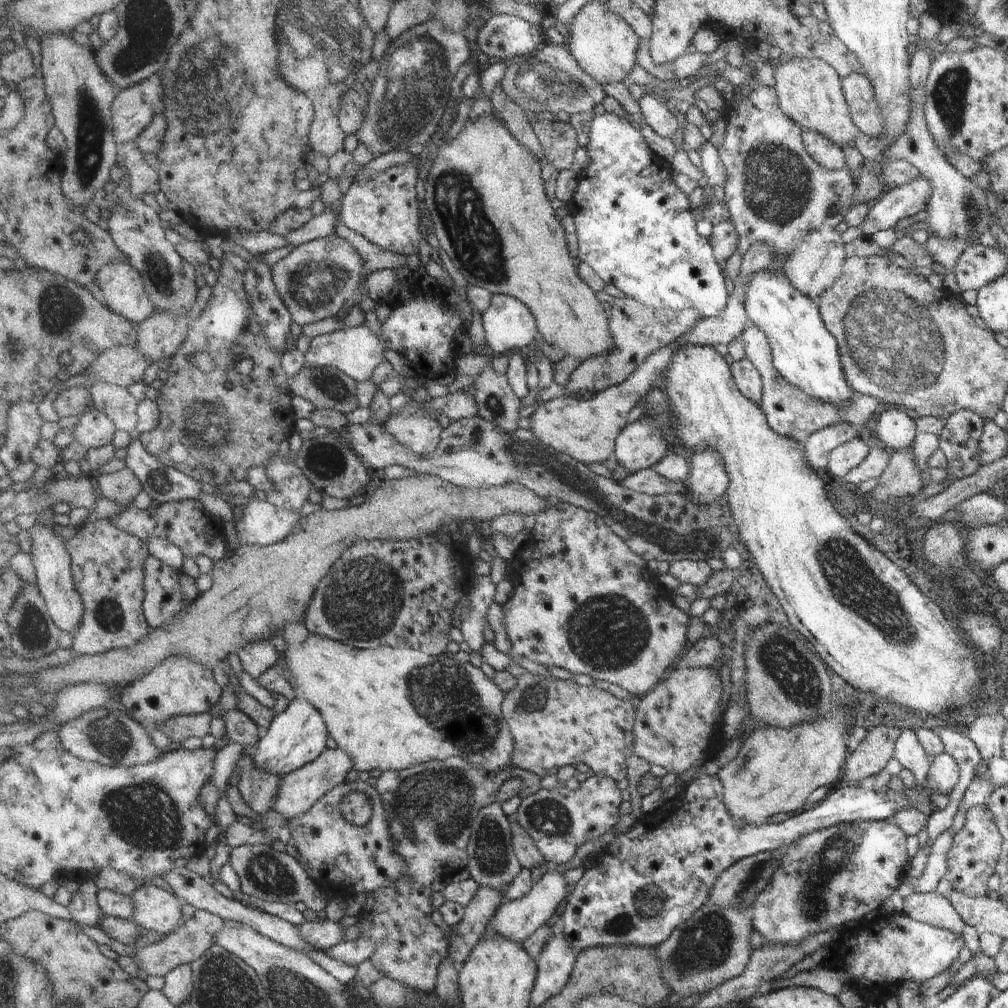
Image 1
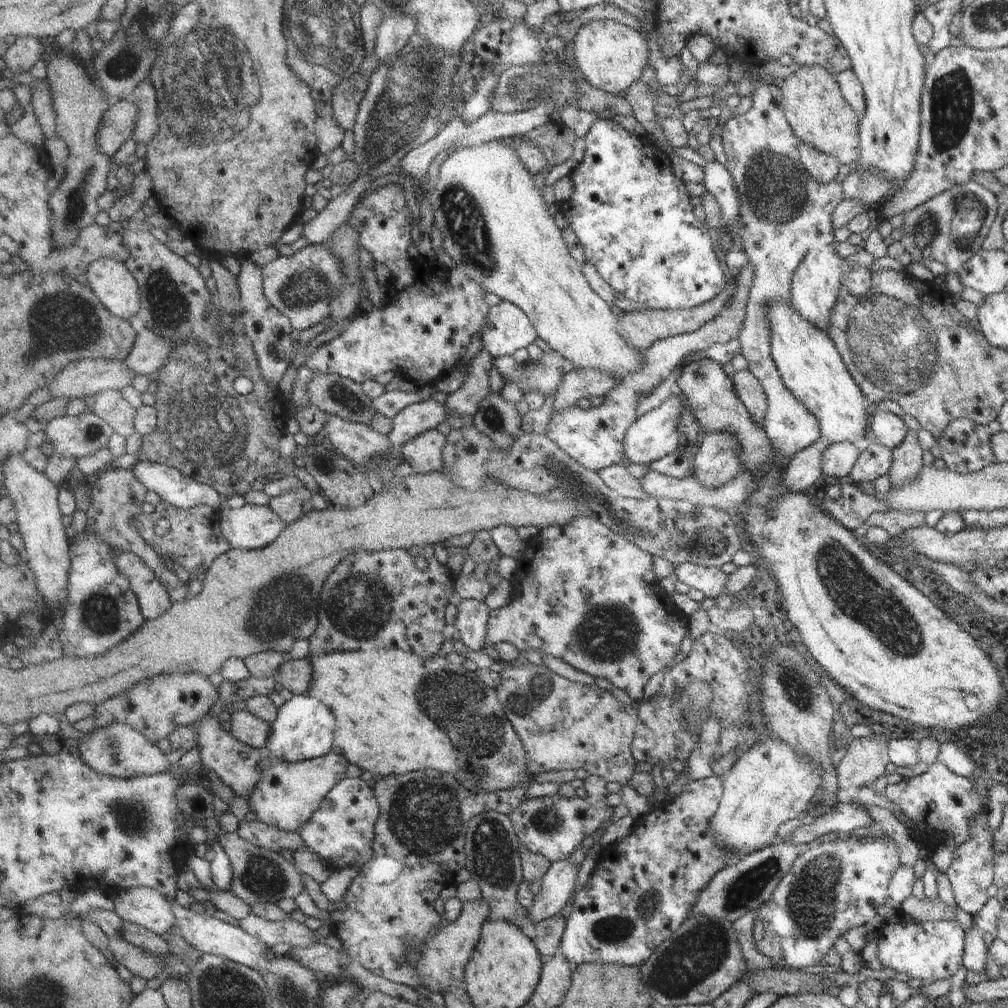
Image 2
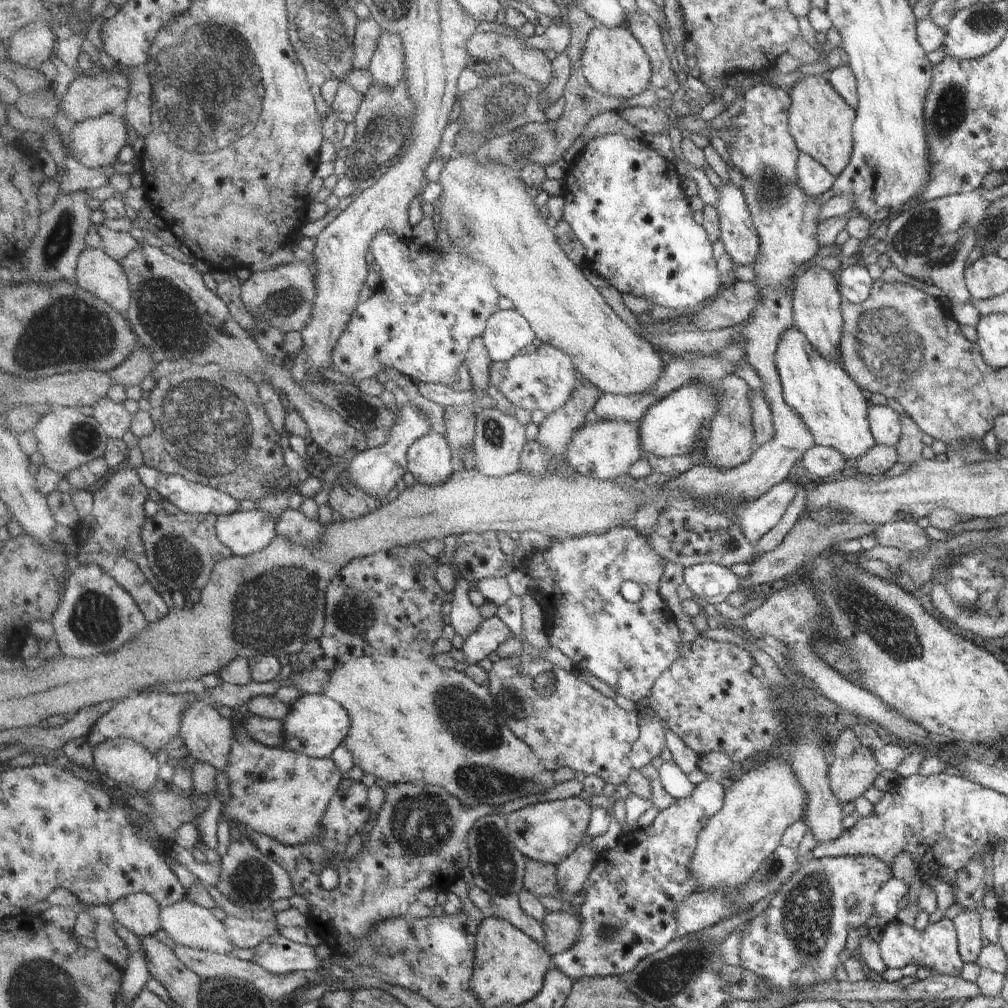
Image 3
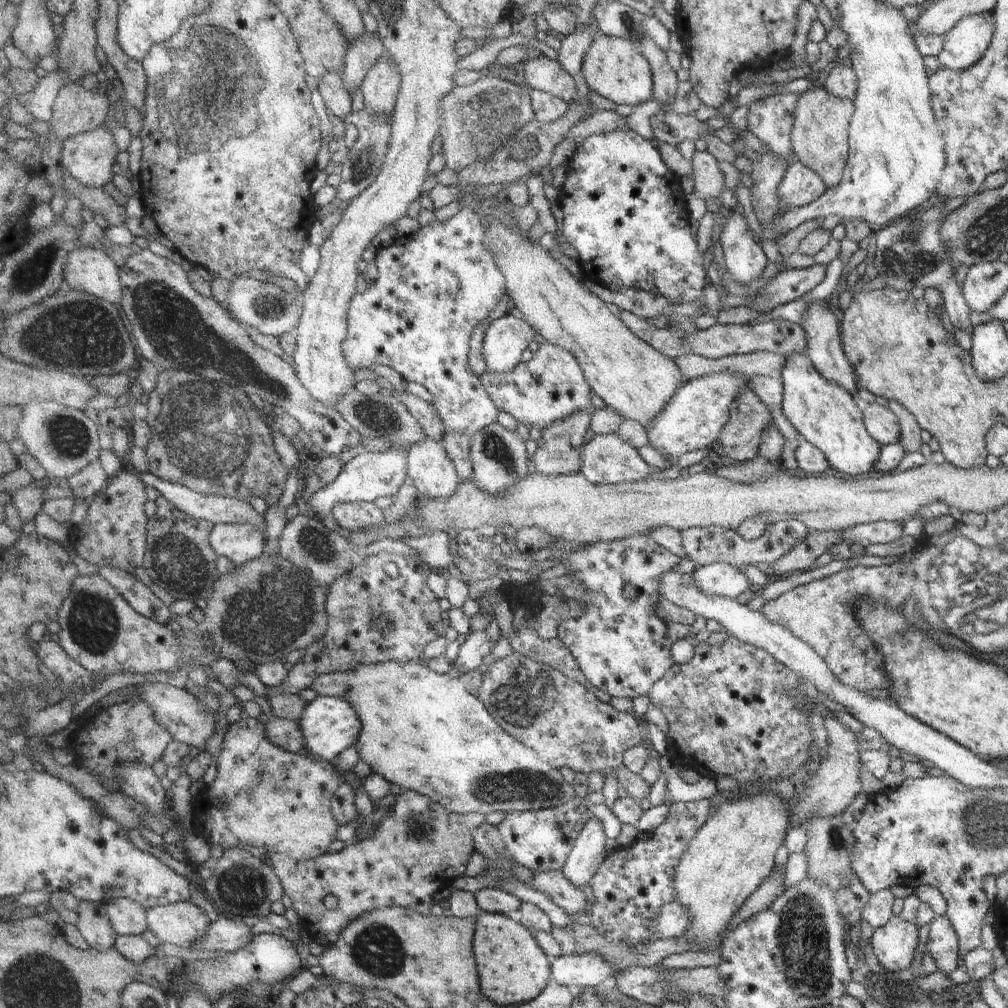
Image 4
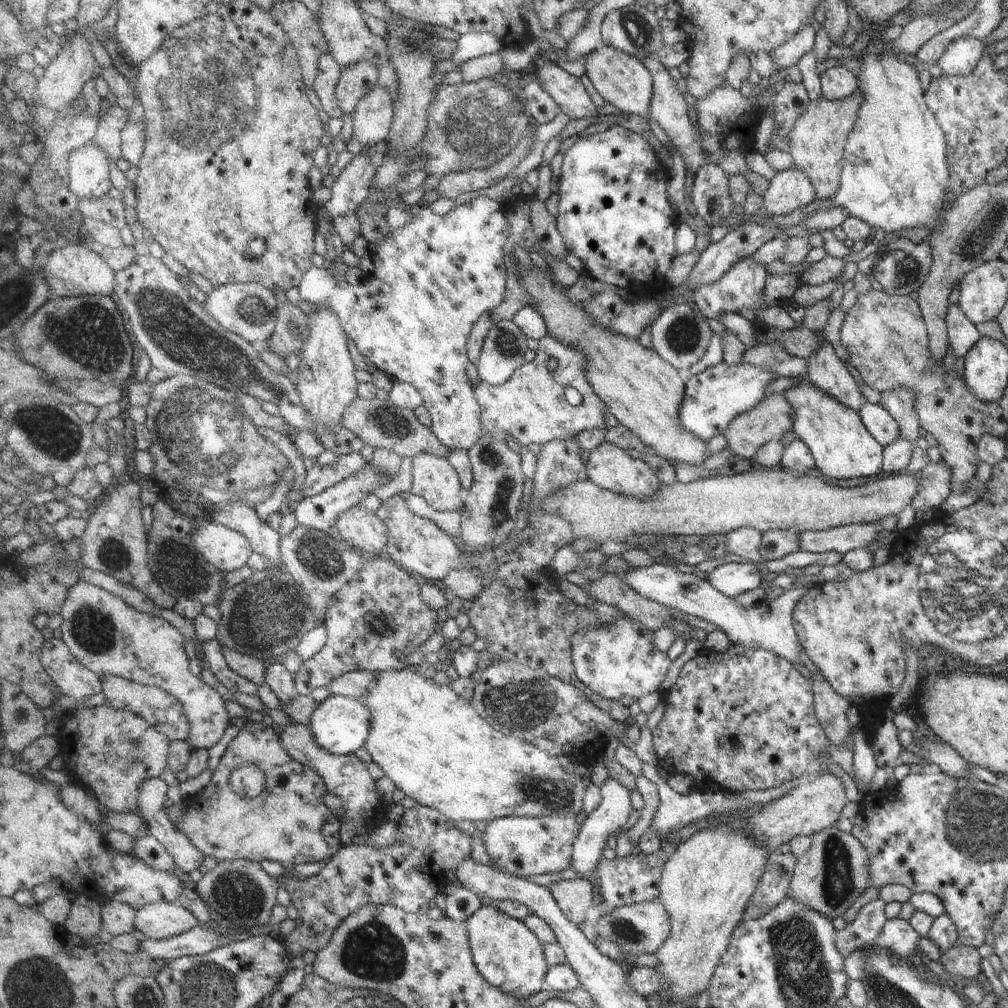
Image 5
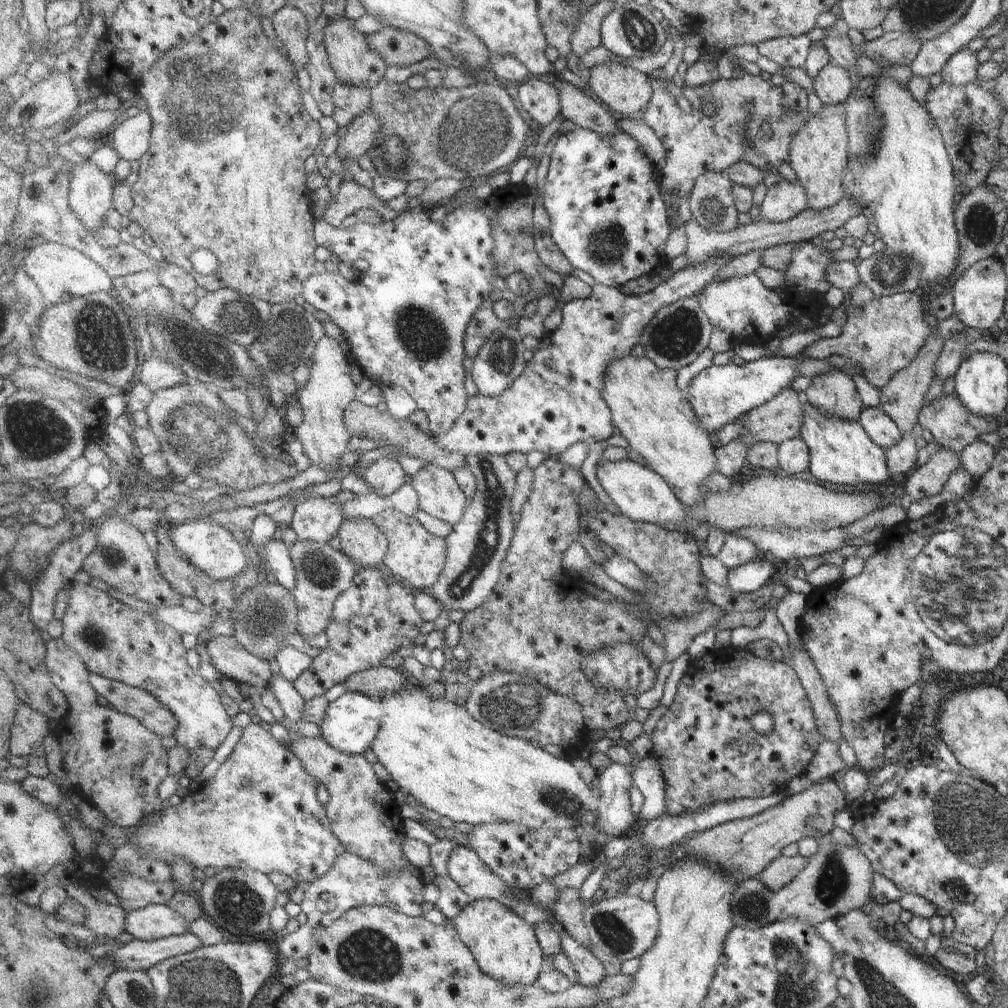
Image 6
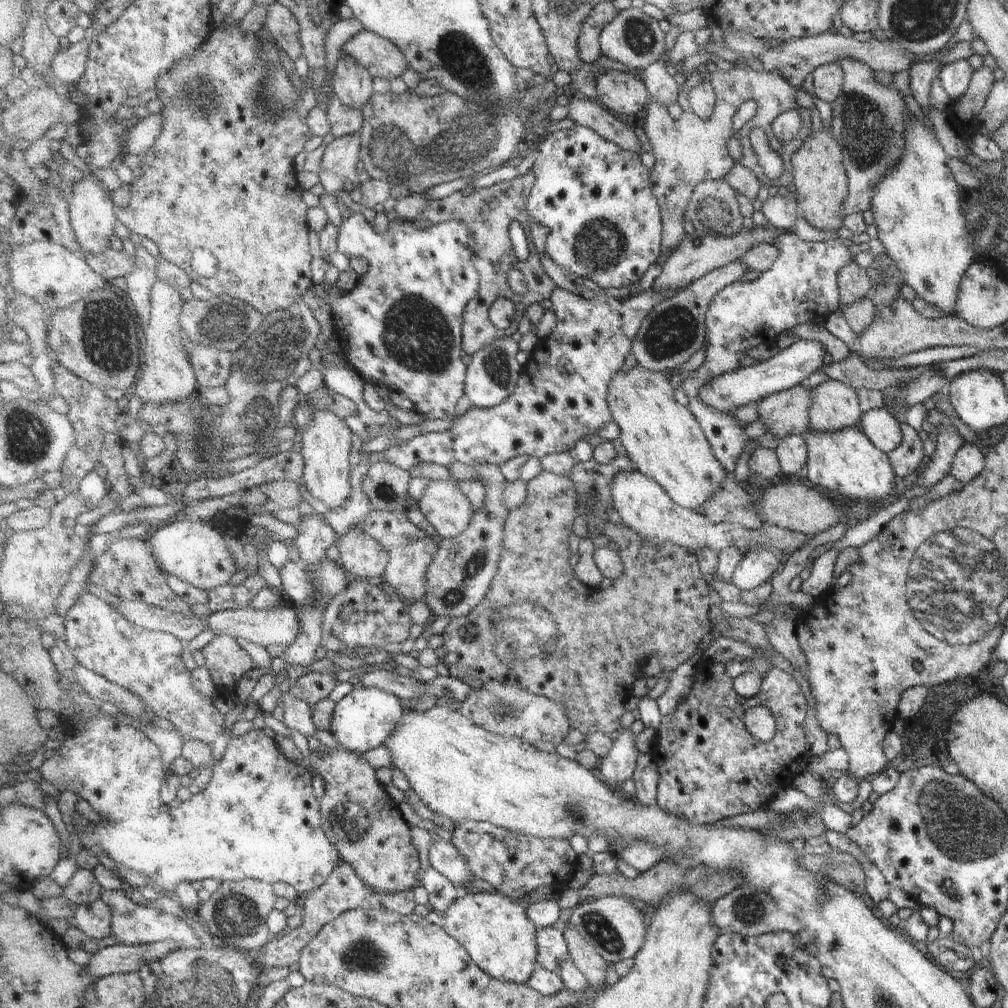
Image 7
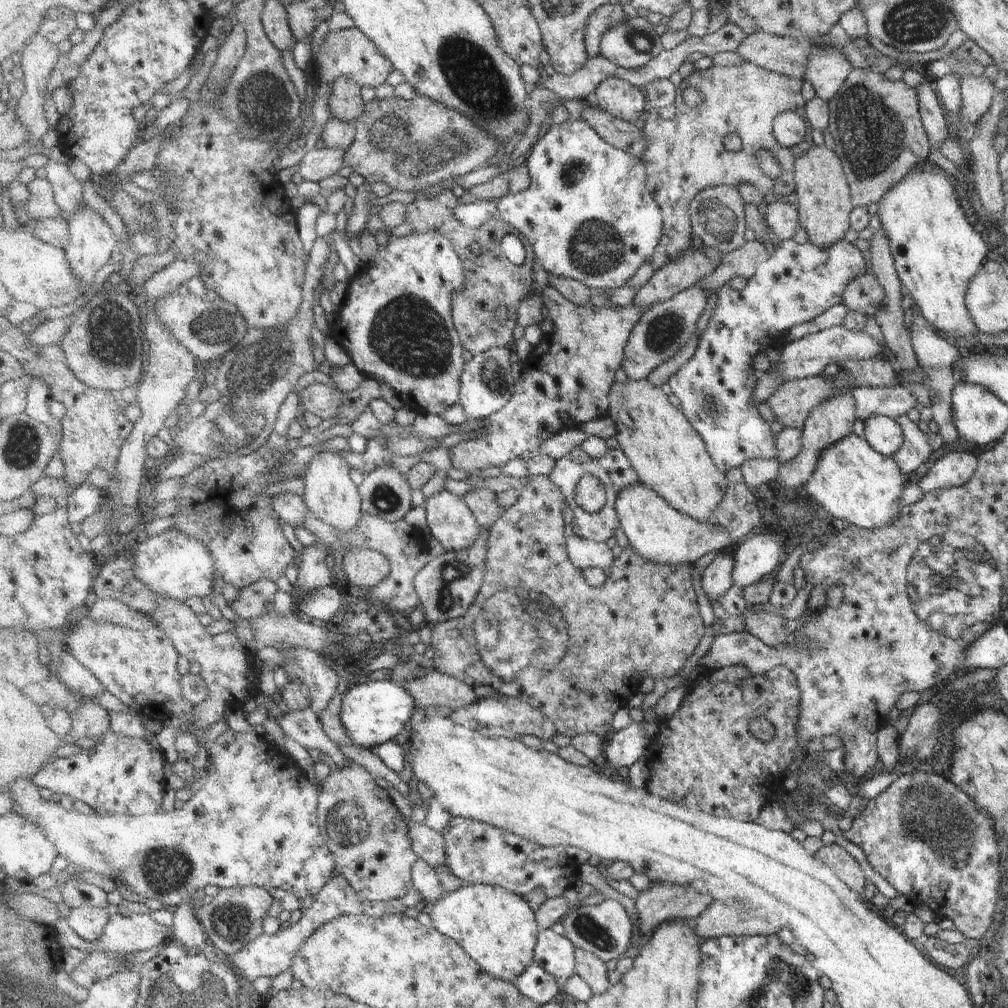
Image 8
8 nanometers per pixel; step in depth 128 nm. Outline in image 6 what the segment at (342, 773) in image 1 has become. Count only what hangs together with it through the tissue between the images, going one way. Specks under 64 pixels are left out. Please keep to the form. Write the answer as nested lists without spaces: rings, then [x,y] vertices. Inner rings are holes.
[[[251,723],[243,731],[243,736],[236,747],[233,749],[233,753],[228,757],[226,762],[222,764],[212,778],[212,781],[198,789],[196,792],[187,796],[182,803],[179,805],[172,805],[170,808],[165,810],[166,812],[157,818],[157,822],[154,824],[144,825],[144,828],[140,830],[140,834],[134,838],[134,844],[137,844],[139,848],[145,850],[147,854],[156,854],[156,858],[165,861],[171,866],[173,863],[172,859],[175,856],[184,857],[189,860],[195,867],[208,868],[208,866],[216,867],[217,870],[222,869],[245,869],[255,868],[256,870],[270,874],[270,872],[278,871],[291,876],[294,881],[300,882],[301,886],[308,886],[312,884],[316,879],[327,875],[332,867],[338,862],[340,855],[343,855],[347,848],[344,843],[336,836],[334,828],[332,826],[331,817],[327,814],[327,807],[320,800],[319,797],[319,785],[322,784],[318,777],[315,777],[305,766],[303,760],[290,748],[281,744],[274,734],[269,730],[266,723],[254,724]]]

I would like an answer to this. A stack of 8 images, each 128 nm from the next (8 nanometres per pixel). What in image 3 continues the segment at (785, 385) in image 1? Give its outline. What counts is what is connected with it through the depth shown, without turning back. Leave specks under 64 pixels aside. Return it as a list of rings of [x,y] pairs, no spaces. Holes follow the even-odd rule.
[[[763,83],[754,85],[739,97],[739,103],[735,110],[736,118],[734,118],[734,126],[730,126],[729,128],[730,130],[732,129],[734,139],[727,144],[727,152],[730,154],[730,164],[738,168],[742,173],[743,182],[741,189],[747,200],[747,205],[751,211],[751,217],[759,233],[759,240],[761,242],[762,255],[751,264],[754,270],[754,278],[750,282],[758,289],[761,301],[751,312],[749,318],[745,320],[746,324],[744,324],[741,332],[745,339],[746,361],[759,374],[763,384],[763,396],[766,397],[768,406],[772,411],[774,436],[769,438],[767,443],[756,445],[751,459],[747,460],[746,463],[742,463],[739,467],[716,469],[712,466],[696,465],[686,474],[680,475],[663,485],[671,489],[689,491],[692,495],[699,497],[702,501],[707,501],[716,508],[720,507],[721,504],[728,505],[729,503],[732,505],[744,503],[744,506],[746,506],[746,504],[755,501],[759,496],[762,496],[773,486],[780,484],[780,482],[788,477],[794,466],[800,462],[801,456],[809,448],[817,444],[808,427],[805,427],[805,424],[802,422],[800,415],[797,415],[797,412],[784,400],[781,380],[775,365],[775,352],[780,335],[784,331],[787,331],[788,328],[795,326],[791,301],[793,295],[791,281],[796,276],[800,264],[814,258],[816,251],[821,247],[815,236],[817,235],[819,225],[819,214],[823,206],[816,202],[814,197],[801,191],[801,186],[797,183],[797,156],[800,151],[797,149],[795,140],[789,133],[788,109],[790,105],[791,98],[789,94],[780,87],[765,85]]]

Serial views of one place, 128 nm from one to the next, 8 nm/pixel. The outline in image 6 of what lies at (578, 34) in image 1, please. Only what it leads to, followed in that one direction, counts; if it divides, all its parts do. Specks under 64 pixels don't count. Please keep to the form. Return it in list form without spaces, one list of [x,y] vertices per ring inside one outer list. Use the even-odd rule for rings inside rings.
[[[616,58],[591,69],[590,92],[622,114],[645,112],[655,95],[650,75]]]

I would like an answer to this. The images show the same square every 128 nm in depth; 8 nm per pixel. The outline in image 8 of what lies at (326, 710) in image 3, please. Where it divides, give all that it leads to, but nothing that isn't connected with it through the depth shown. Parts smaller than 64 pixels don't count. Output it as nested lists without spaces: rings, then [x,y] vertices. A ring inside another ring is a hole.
[[[394,679],[390,681],[362,680],[349,688],[343,698],[342,722],[356,745],[373,750],[393,741],[400,734],[407,733],[410,720],[415,715],[416,706],[419,704],[412,693]]]

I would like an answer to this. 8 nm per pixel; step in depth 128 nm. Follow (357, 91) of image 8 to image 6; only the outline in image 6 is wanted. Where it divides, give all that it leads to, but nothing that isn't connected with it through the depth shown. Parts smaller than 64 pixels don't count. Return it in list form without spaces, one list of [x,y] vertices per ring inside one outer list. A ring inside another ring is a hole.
[[[346,15],[337,16],[328,23],[325,33],[331,63],[338,73],[340,81],[346,84],[368,85],[376,88],[380,81],[384,80],[389,66],[388,61],[371,45],[370,35],[358,28],[357,21]]]

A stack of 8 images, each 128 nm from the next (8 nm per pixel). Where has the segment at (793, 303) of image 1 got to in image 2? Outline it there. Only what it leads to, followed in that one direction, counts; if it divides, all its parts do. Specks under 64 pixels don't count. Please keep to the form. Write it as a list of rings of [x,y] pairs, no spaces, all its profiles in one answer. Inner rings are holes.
[[[782,299],[767,306],[767,320],[772,360],[785,387],[818,419],[822,436],[831,440],[831,444],[858,442],[868,427],[870,417],[866,408],[870,400],[850,376],[832,339],[814,323],[802,319],[797,310]]]

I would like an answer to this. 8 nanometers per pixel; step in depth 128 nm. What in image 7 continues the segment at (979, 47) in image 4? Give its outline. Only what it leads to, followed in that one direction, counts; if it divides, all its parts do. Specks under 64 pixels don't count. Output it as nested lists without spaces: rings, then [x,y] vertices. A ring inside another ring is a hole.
[[[968,59],[944,64],[939,70],[940,85],[937,87],[939,97],[943,100],[959,100],[967,91],[973,72]]]

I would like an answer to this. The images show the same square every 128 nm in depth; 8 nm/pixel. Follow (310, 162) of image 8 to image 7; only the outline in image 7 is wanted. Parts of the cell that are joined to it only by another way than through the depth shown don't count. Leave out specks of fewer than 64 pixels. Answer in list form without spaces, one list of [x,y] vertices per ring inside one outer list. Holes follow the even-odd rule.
[[[354,133],[337,138],[327,148],[322,161],[322,170],[326,169],[345,179],[356,176],[363,151],[363,134]]]

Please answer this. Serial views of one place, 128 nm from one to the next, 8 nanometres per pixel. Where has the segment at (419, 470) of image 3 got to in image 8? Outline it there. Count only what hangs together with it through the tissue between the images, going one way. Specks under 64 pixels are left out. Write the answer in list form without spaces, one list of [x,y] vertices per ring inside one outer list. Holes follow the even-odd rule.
[[[444,488],[426,500],[429,528],[447,551],[463,551],[478,542],[483,525],[464,498]]]

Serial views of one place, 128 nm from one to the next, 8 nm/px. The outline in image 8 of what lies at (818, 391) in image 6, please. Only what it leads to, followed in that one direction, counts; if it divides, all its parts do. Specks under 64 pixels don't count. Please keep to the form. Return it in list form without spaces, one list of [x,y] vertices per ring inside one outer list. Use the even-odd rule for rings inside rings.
[[[844,389],[841,393],[836,393],[830,398],[818,402],[816,408],[811,410],[808,418],[804,421],[802,428],[802,444],[797,455],[787,463],[779,466],[779,473],[775,480],[784,488],[799,488],[802,486],[814,472],[818,455],[831,444],[845,439],[852,431],[854,421],[857,419],[855,415],[855,404],[853,396],[848,390]]]

